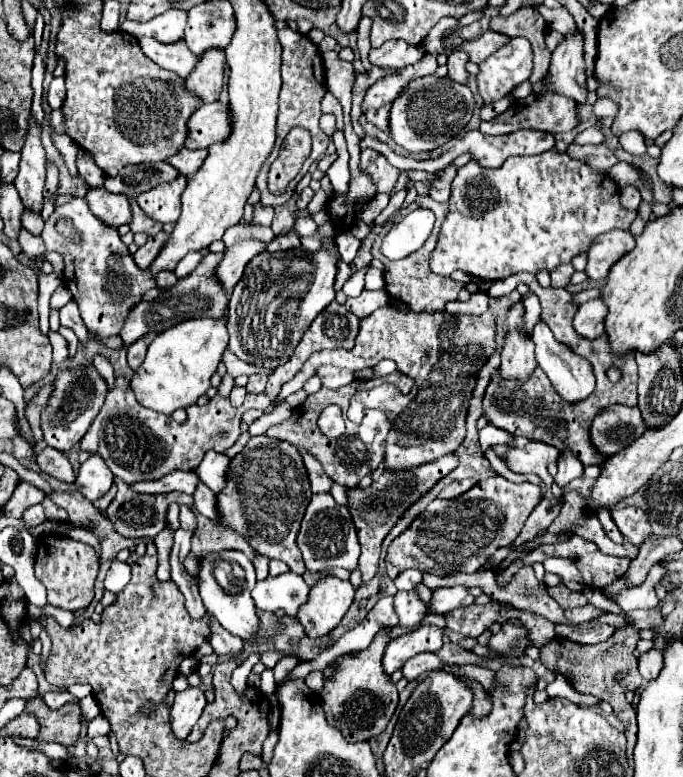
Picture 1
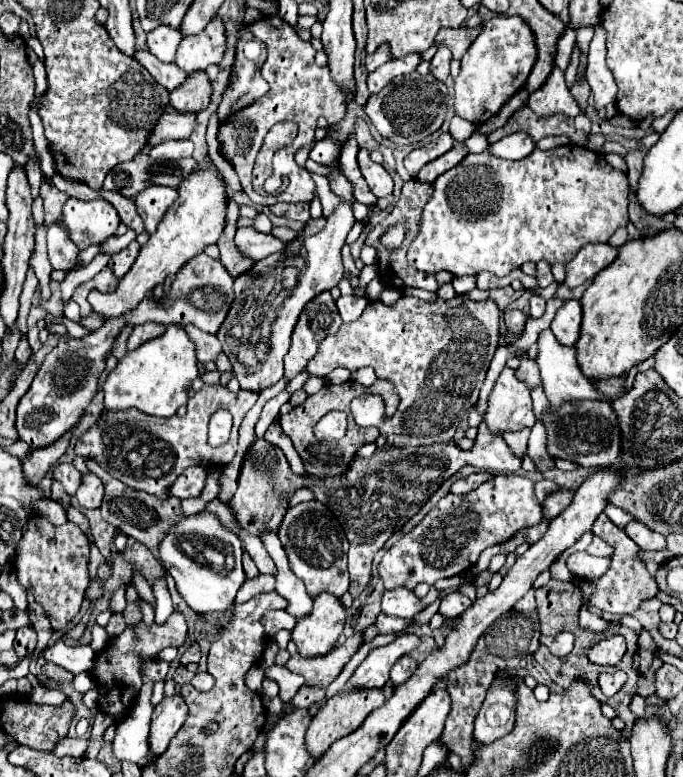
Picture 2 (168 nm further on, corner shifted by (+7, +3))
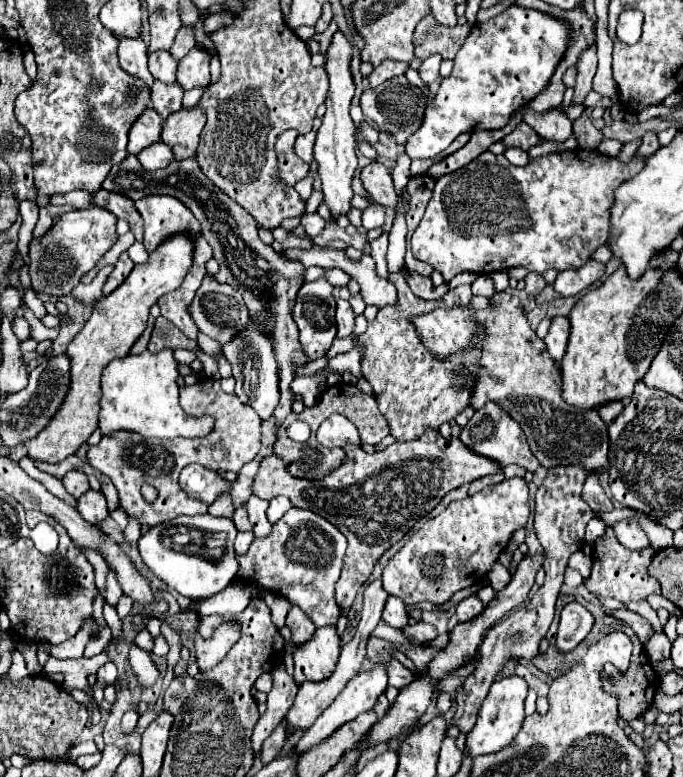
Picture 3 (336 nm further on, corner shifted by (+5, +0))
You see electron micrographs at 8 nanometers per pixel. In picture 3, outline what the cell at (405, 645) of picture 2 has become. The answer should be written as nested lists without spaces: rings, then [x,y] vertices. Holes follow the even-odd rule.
[[[383,663],[377,665],[373,671],[355,675],[355,677],[347,683],[347,687],[337,695],[337,699],[335,699],[335,701],[317,717],[317,721],[307,729],[307,733],[299,739],[299,743],[295,745],[293,751],[295,751],[297,755],[303,755],[303,753],[309,751],[311,747],[319,745],[319,743],[325,741],[329,735],[333,735],[333,731],[337,731],[337,727],[343,727],[345,723],[353,721],[357,715],[361,715],[361,713],[365,713],[365,711],[371,711],[373,705],[375,705],[375,701],[377,701],[377,697],[379,697],[381,693],[385,693],[385,689],[387,689],[387,675],[385,675],[385,665],[383,665]]]

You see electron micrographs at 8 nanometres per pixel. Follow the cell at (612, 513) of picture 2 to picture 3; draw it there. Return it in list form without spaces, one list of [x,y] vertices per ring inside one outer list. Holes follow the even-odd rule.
[[[589,471],[585,487],[583,487],[583,501],[587,501],[587,505],[593,511],[611,511],[613,503],[611,499],[603,493],[601,485],[599,485],[599,473],[597,471]]]

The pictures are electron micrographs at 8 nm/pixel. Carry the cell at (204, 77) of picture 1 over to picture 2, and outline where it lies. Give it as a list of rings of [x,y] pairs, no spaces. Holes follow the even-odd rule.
[[[195,72],[195,76],[187,76],[185,84],[175,88],[169,94],[169,98],[171,98],[171,106],[179,112],[199,112],[207,108],[211,100],[211,92],[213,92],[213,86],[207,74]]]

